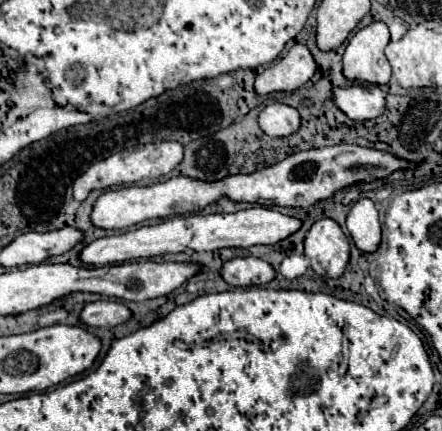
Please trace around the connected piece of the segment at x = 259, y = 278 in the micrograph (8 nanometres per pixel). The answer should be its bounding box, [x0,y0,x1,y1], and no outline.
[221,258,275,288]

